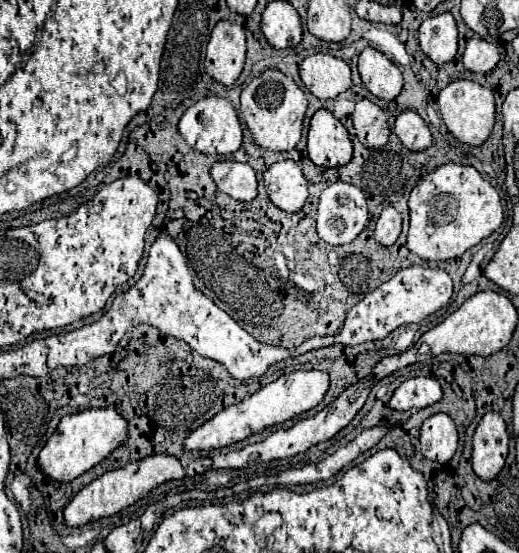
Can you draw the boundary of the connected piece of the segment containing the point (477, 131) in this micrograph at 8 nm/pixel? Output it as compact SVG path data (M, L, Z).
M455 80L447 84L437 98L437 106L441 112L441 118L447 126L447 130L461 142L469 146L481 146L489 134L493 132L495 122L495 98L489 88L483 88L477 82L471 80Z

